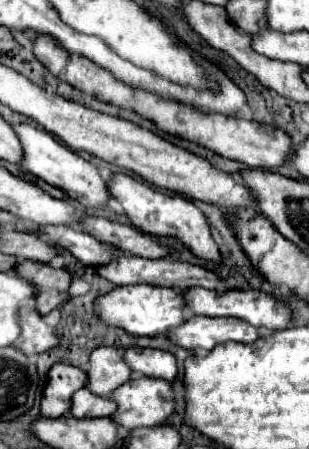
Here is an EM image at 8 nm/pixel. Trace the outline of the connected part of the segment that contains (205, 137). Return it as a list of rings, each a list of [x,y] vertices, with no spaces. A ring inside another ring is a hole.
[[[37,35],[33,41],[33,53],[39,59],[39,63],[43,63],[59,81],[65,81],[65,83],[73,85],[75,89],[79,89],[87,95],[93,95],[95,99],[99,99],[103,103],[135,111],[143,119],[153,121],[161,131],[165,131],[173,137],[189,139],[201,147],[215,151],[221,157],[245,163],[247,167],[261,167],[261,169],[279,167],[279,165],[287,163],[287,157],[293,151],[291,137],[273,125],[263,125],[257,121],[249,121],[249,119],[241,119],[241,117],[227,117],[227,115],[219,115],[219,113],[201,113],[201,111],[193,109],[191,105],[183,105],[179,101],[161,97],[157,93],[149,93],[147,89],[133,89],[127,83],[117,81],[111,71],[99,67],[97,63],[93,65],[91,59],[65,51],[53,37]]]

